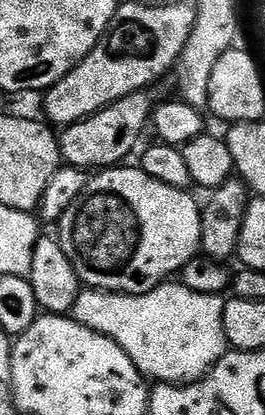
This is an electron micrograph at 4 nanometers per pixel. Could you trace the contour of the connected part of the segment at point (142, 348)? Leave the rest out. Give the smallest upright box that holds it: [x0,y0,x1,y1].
[73,282,228,384]

